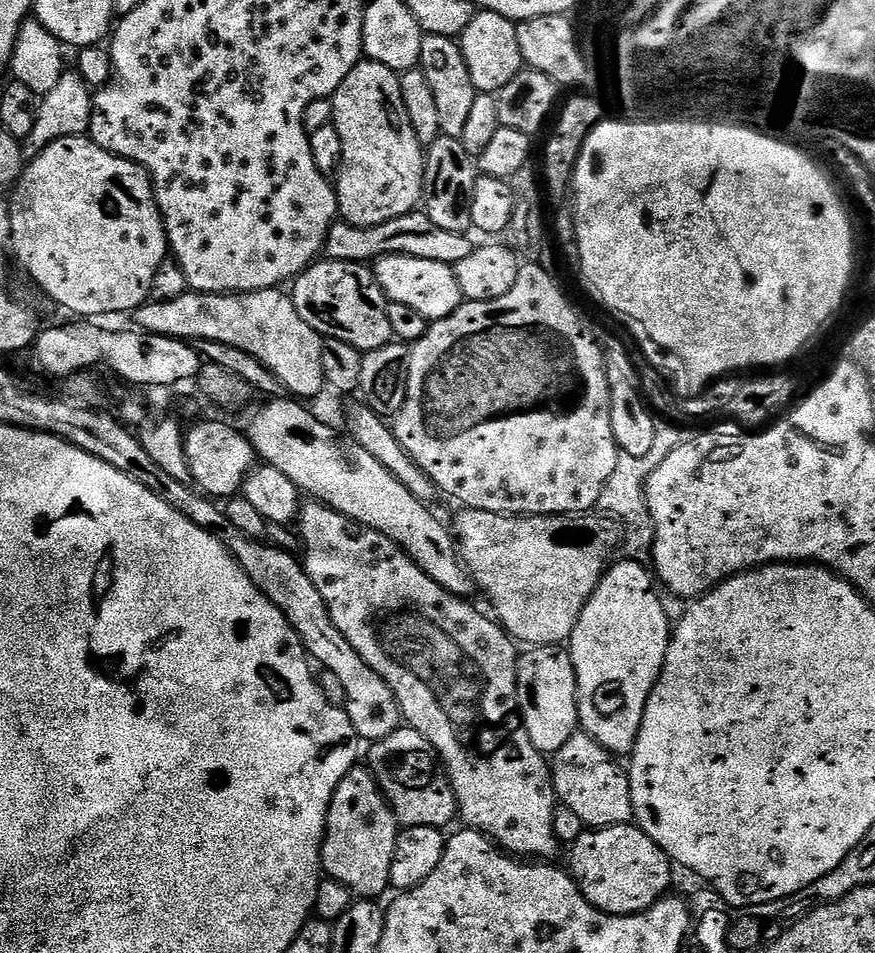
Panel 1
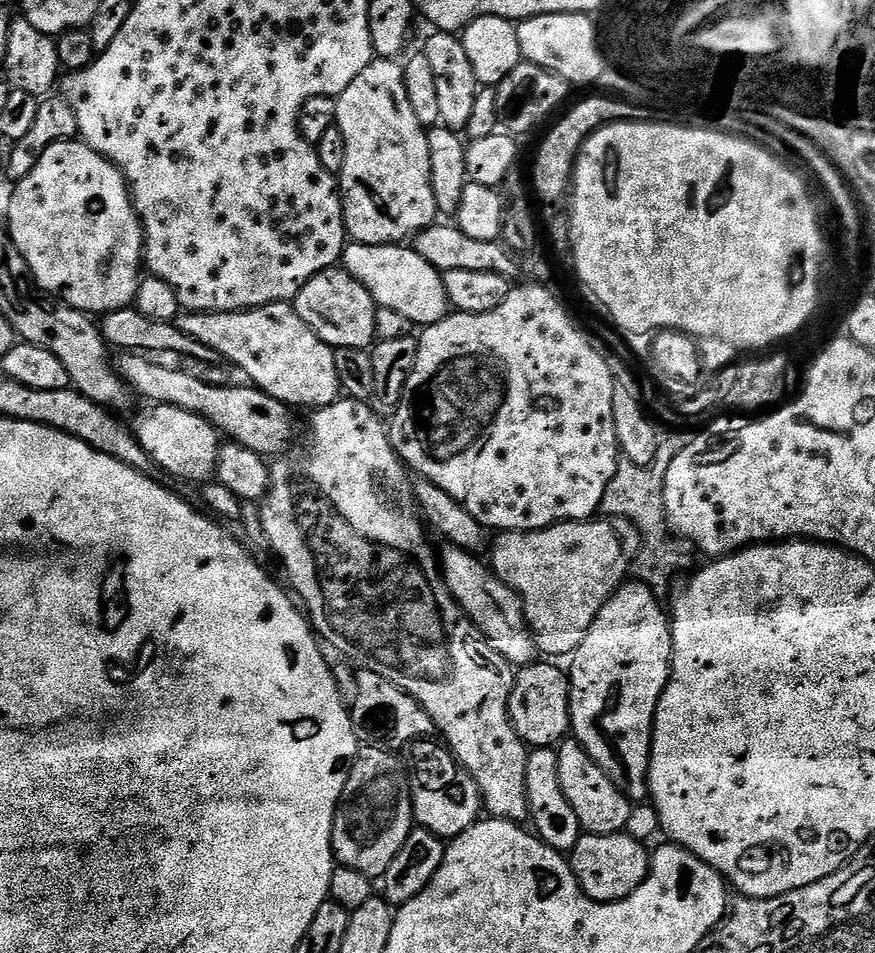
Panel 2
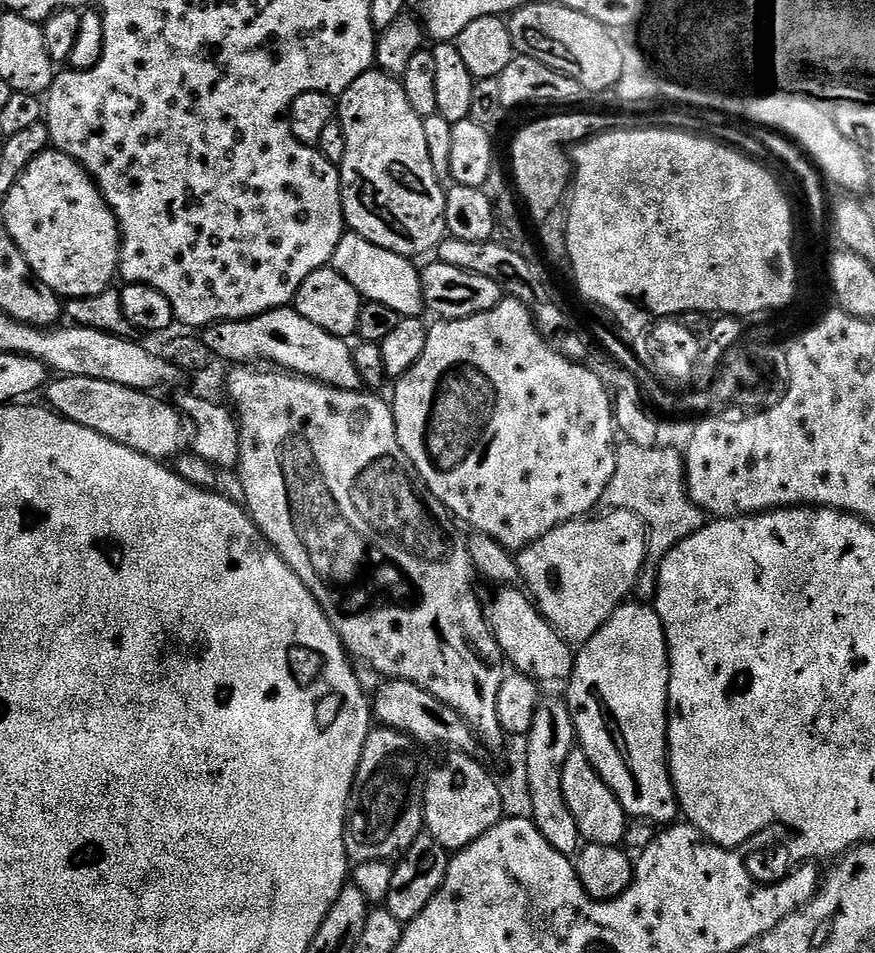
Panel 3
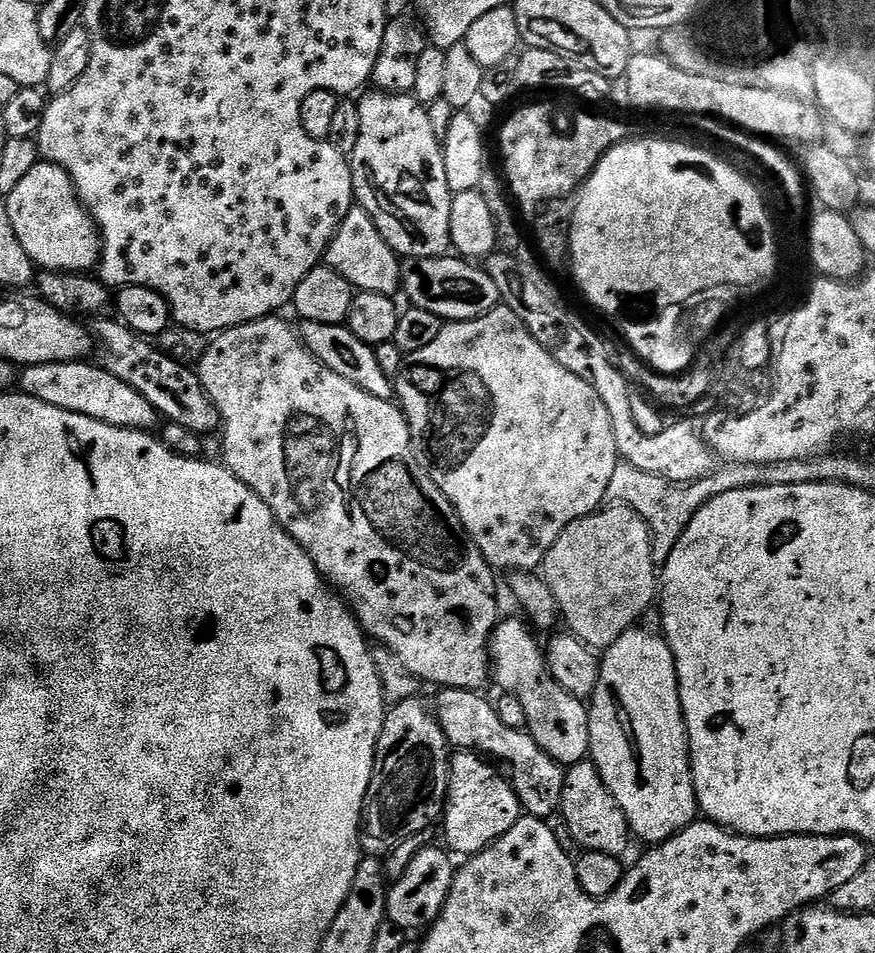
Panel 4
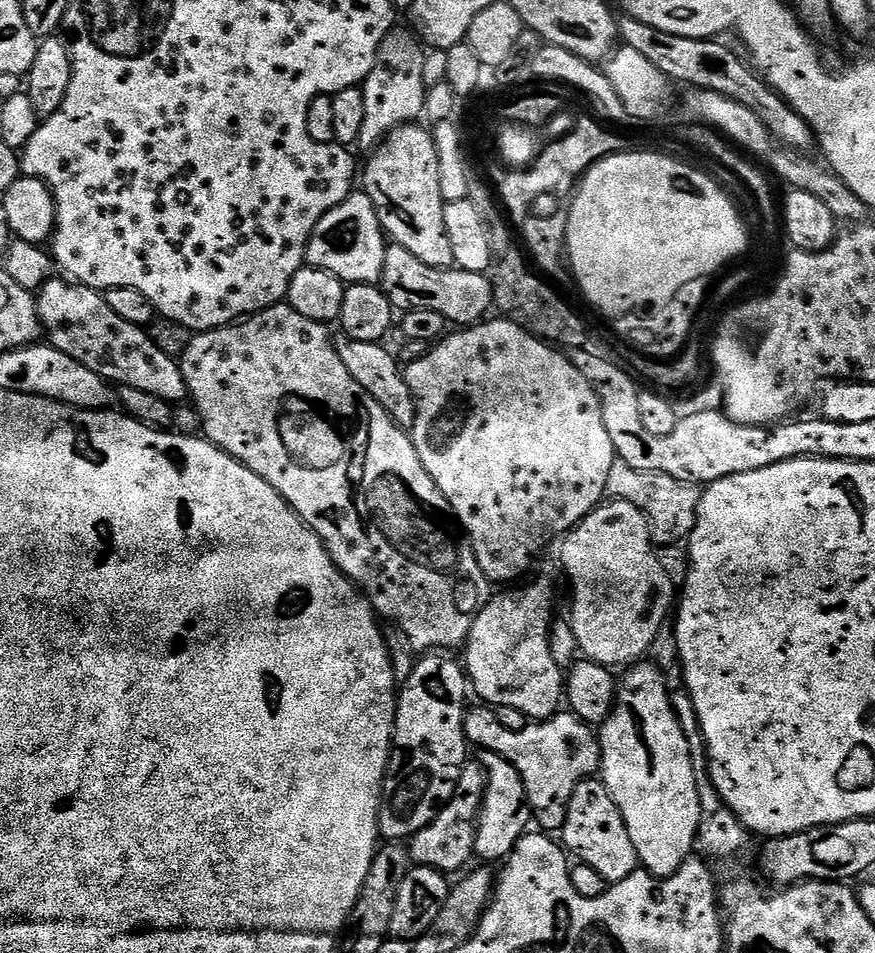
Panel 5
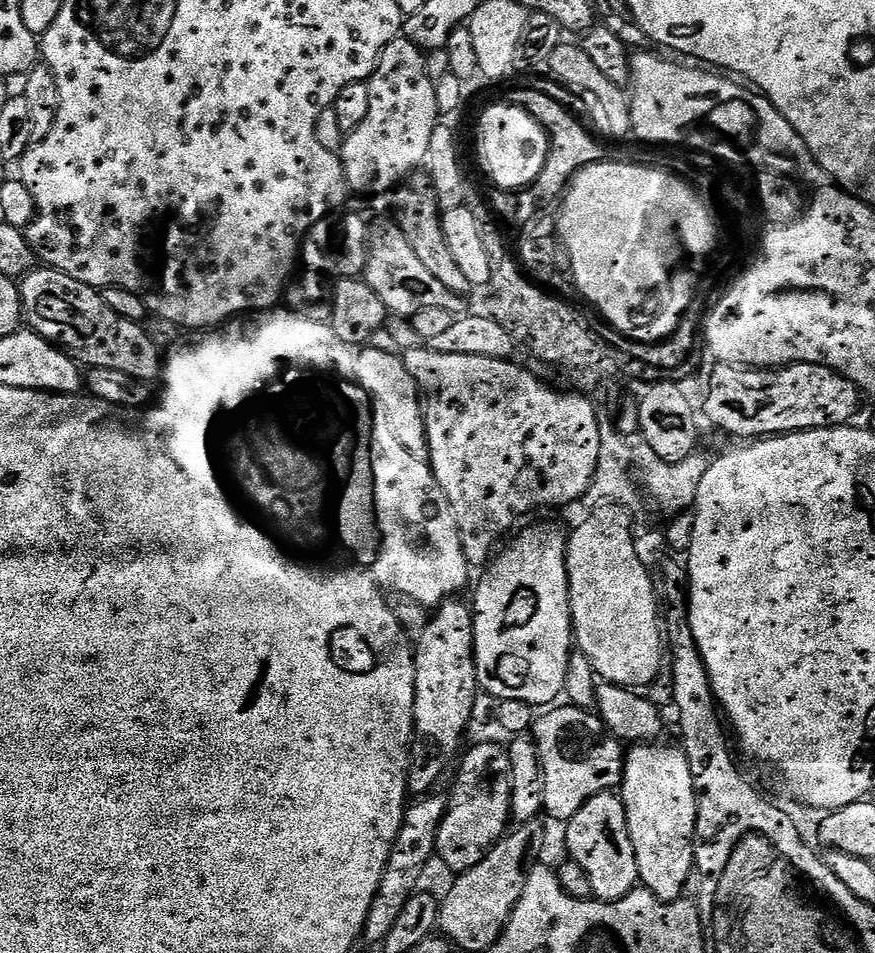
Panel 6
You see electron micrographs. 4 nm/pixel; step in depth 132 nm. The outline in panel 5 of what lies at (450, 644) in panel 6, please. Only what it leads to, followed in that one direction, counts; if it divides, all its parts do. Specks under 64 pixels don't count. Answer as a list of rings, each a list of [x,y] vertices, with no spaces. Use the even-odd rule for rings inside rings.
[[[424,654],[415,661],[413,673],[410,678],[399,685],[398,695],[396,697],[396,721],[394,722],[394,734],[392,735],[392,756],[388,760],[388,773],[384,776],[384,789],[380,795],[380,813],[378,814],[378,826],[380,827],[380,835],[388,842],[408,842],[414,834],[418,834],[426,826],[430,826],[430,822],[434,822],[434,818],[438,818],[441,810],[449,804],[456,796],[456,787],[458,786],[458,778],[462,778],[462,770],[464,765],[469,763],[470,745],[468,738],[464,734],[464,717],[470,707],[468,701],[468,692],[470,696],[470,681],[466,675],[466,668],[463,663],[460,664],[455,660],[452,654]]]

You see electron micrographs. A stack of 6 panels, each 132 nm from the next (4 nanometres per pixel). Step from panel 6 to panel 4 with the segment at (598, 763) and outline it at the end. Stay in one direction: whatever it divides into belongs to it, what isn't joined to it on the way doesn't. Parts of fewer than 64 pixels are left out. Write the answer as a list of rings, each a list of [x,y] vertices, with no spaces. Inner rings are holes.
[[[445,688],[439,694],[440,701],[434,704],[434,715],[449,745],[462,752],[483,754],[493,761],[501,760],[512,771],[511,785],[520,800],[521,809],[527,815],[537,816],[539,820],[548,820],[552,815],[555,817],[562,798],[565,769],[542,751],[526,730],[506,726],[502,718],[498,718],[493,701],[480,696],[484,694],[479,691]]]

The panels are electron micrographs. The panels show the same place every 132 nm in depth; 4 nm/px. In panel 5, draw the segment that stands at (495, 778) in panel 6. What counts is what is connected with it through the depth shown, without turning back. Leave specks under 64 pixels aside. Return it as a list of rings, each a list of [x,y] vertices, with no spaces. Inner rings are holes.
[[[478,762],[464,765],[462,778],[458,778],[454,799],[440,811],[434,822],[430,822],[430,826],[414,834],[407,845],[413,865],[421,868],[437,868],[439,872],[453,874],[452,872],[459,873],[467,869],[473,863],[471,860],[476,856],[476,819],[480,816],[480,807],[484,801],[487,785],[488,773],[483,766]]]

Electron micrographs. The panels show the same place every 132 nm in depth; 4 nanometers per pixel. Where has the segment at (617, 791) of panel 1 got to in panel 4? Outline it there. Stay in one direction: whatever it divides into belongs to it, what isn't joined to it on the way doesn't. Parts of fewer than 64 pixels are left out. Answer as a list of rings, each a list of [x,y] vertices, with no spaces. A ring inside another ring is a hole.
[[[591,759],[567,765],[562,786],[559,815],[564,815],[568,832],[581,844],[584,852],[601,852],[611,856],[623,857],[630,841],[628,819],[622,814],[618,802],[602,782],[598,770]]]

